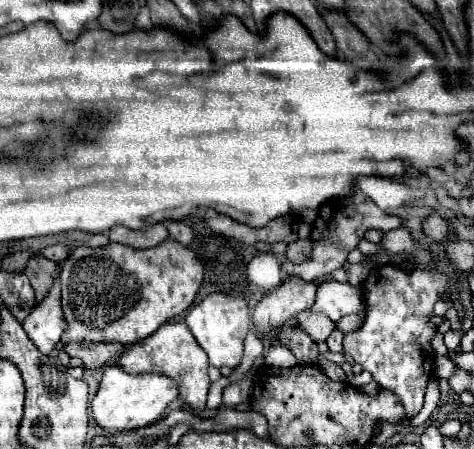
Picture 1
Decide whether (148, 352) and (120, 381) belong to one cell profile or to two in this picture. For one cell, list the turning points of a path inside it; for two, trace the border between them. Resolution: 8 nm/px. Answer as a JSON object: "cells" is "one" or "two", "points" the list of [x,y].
{"cells":"two","points":[[117,365],[120,365],[126,372],[132,374],[162,373],[173,378],[180,391],[179,397]]}

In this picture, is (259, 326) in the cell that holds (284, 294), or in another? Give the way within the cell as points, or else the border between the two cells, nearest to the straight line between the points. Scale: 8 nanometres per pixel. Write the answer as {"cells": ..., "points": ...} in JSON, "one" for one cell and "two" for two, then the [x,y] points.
{"cells":"one","points":[[265,314]]}

